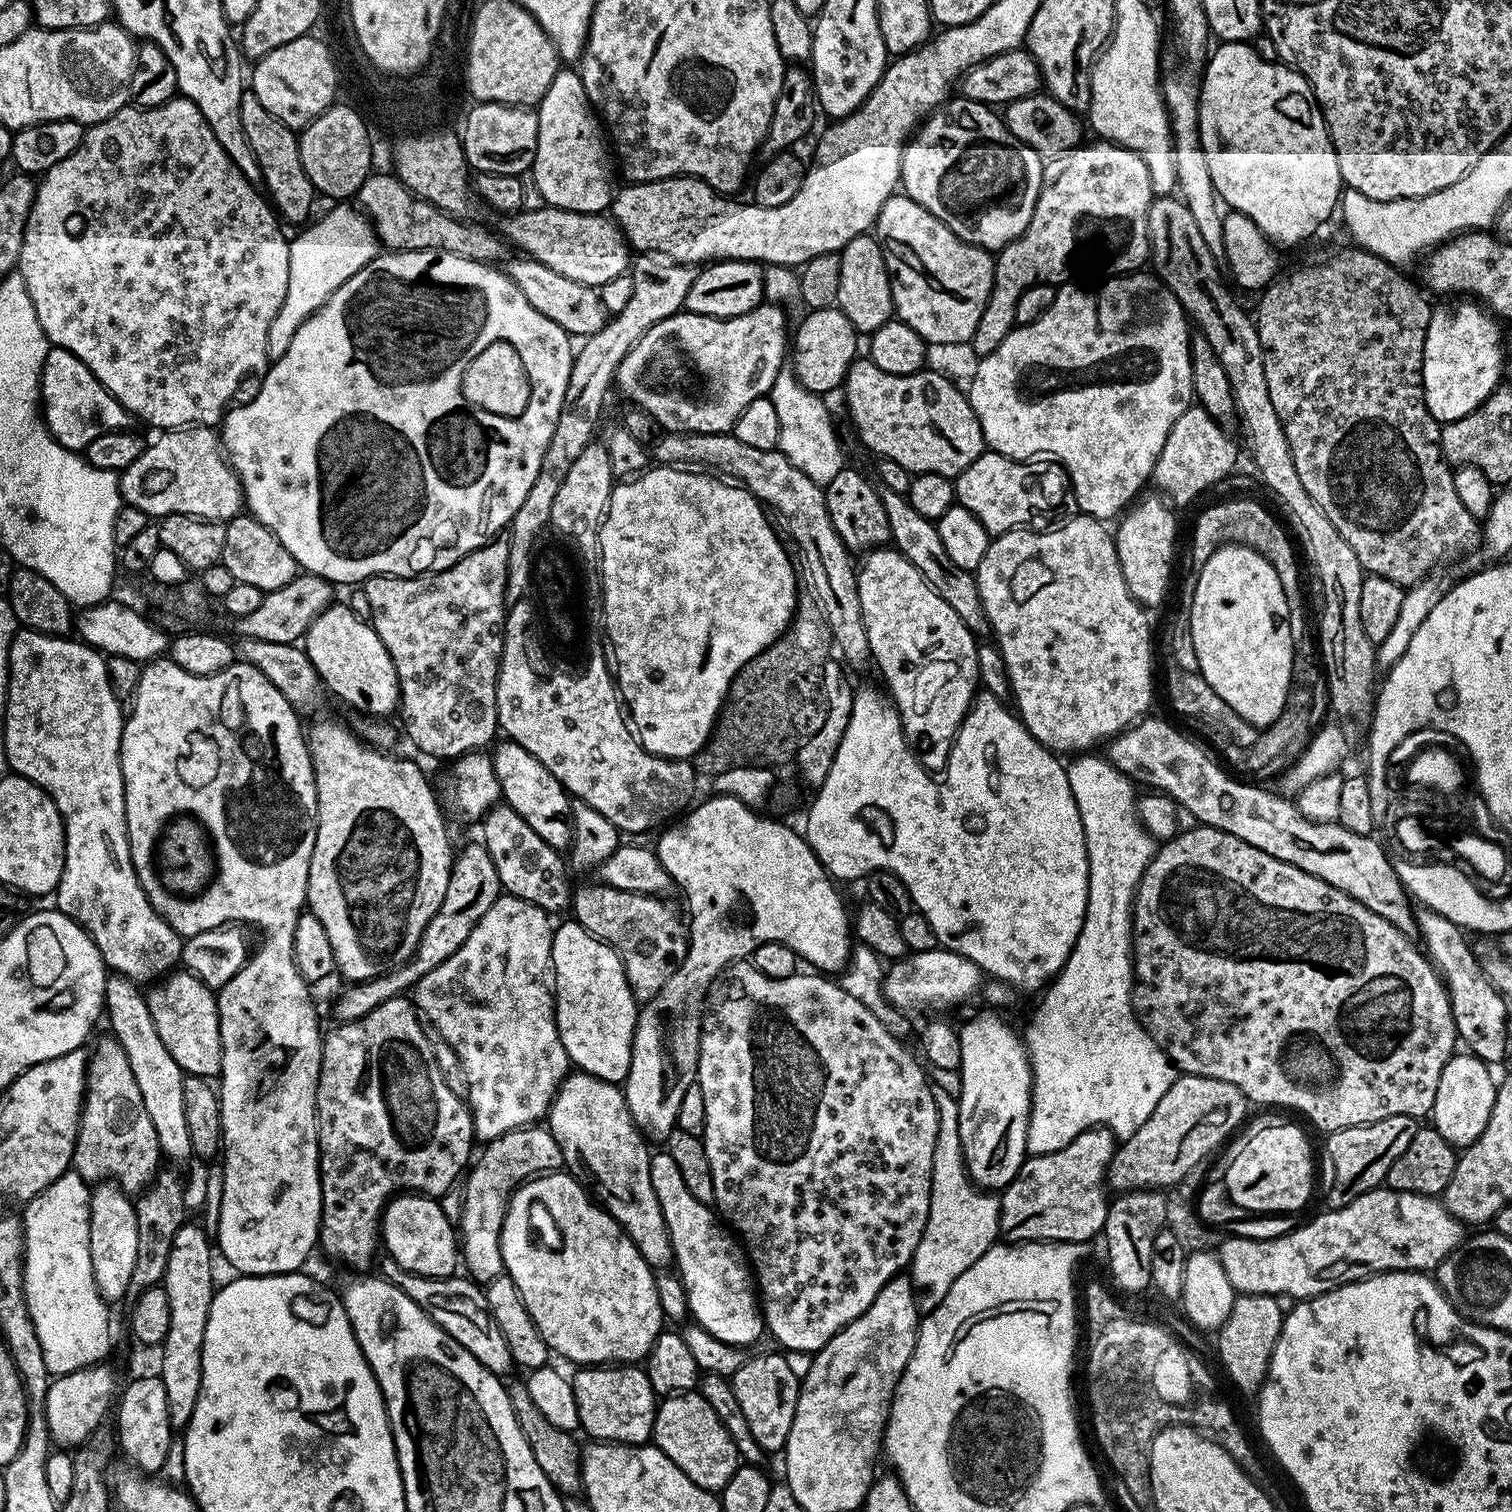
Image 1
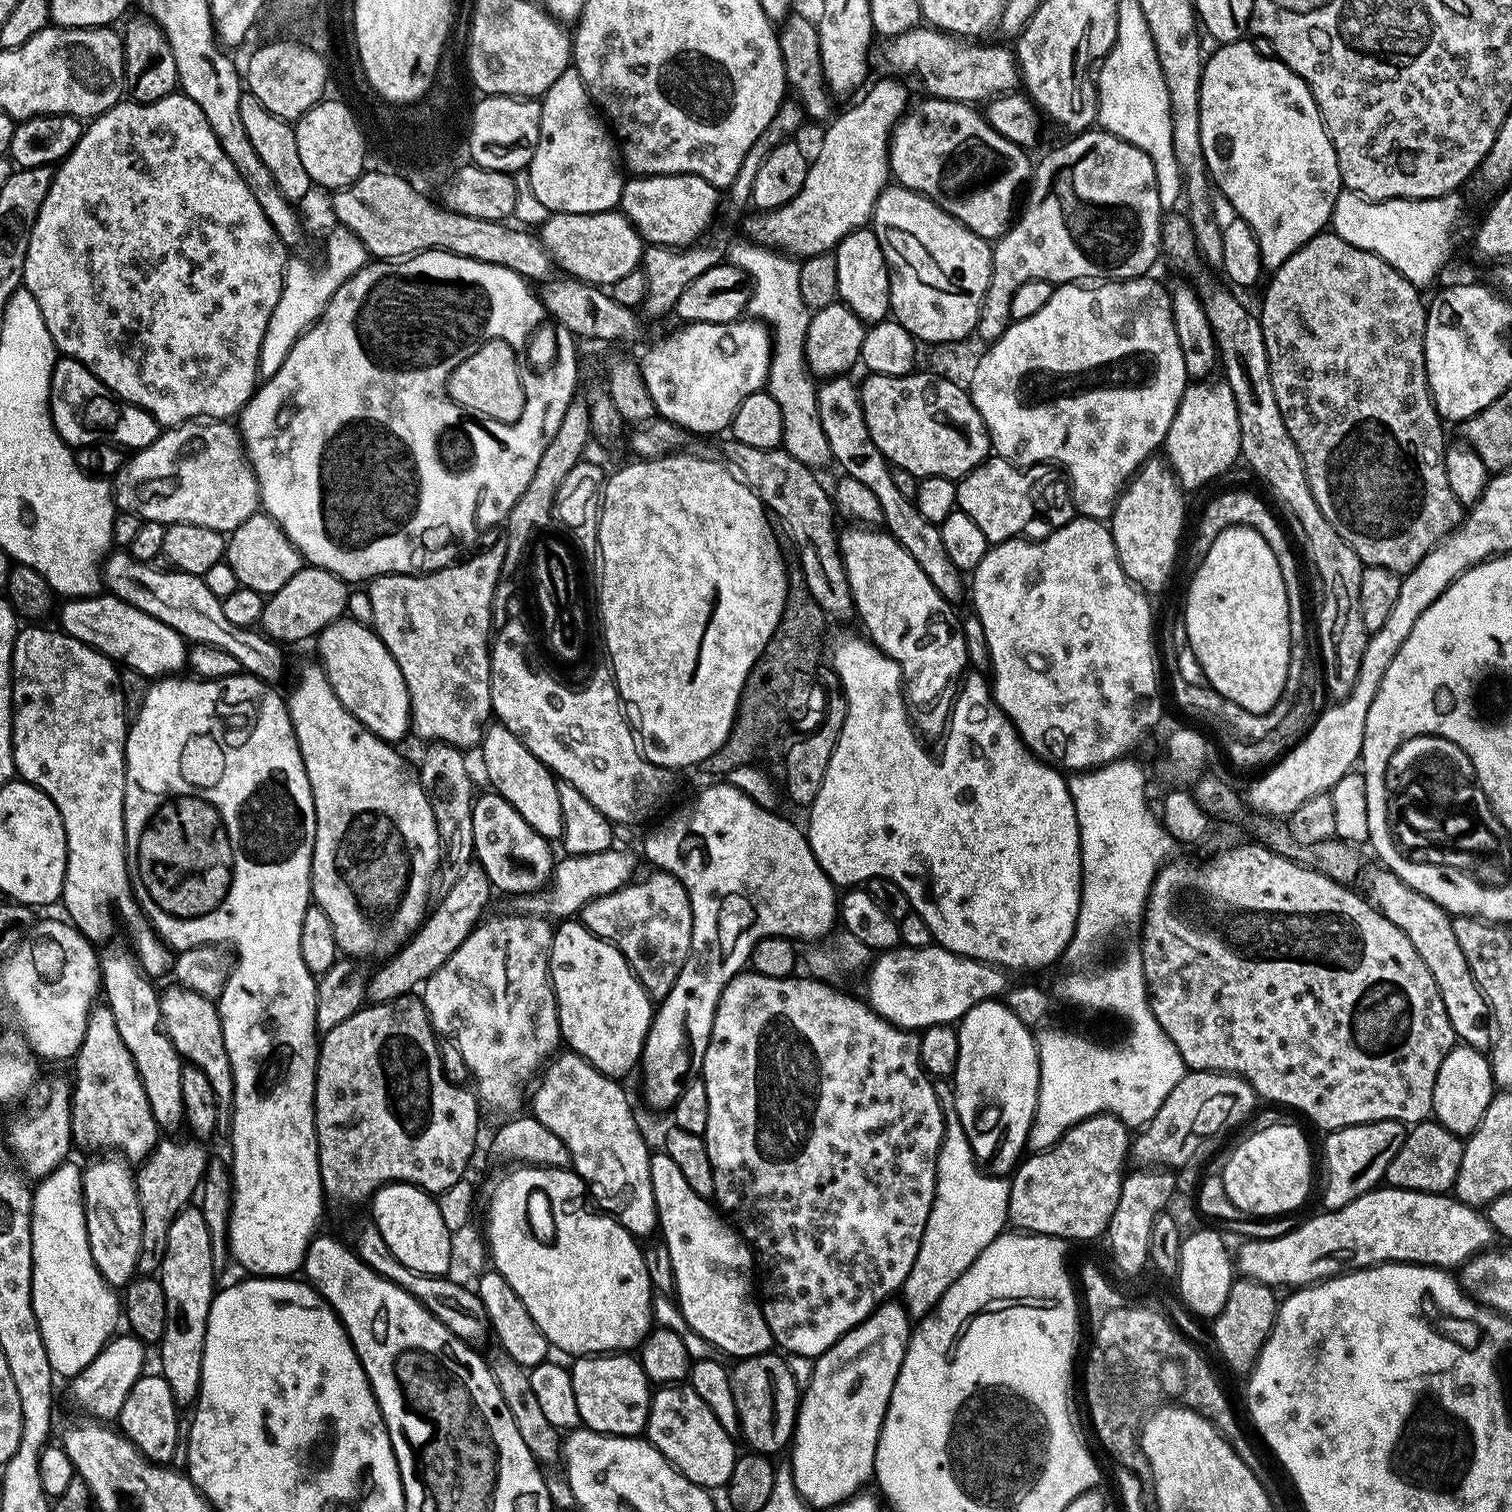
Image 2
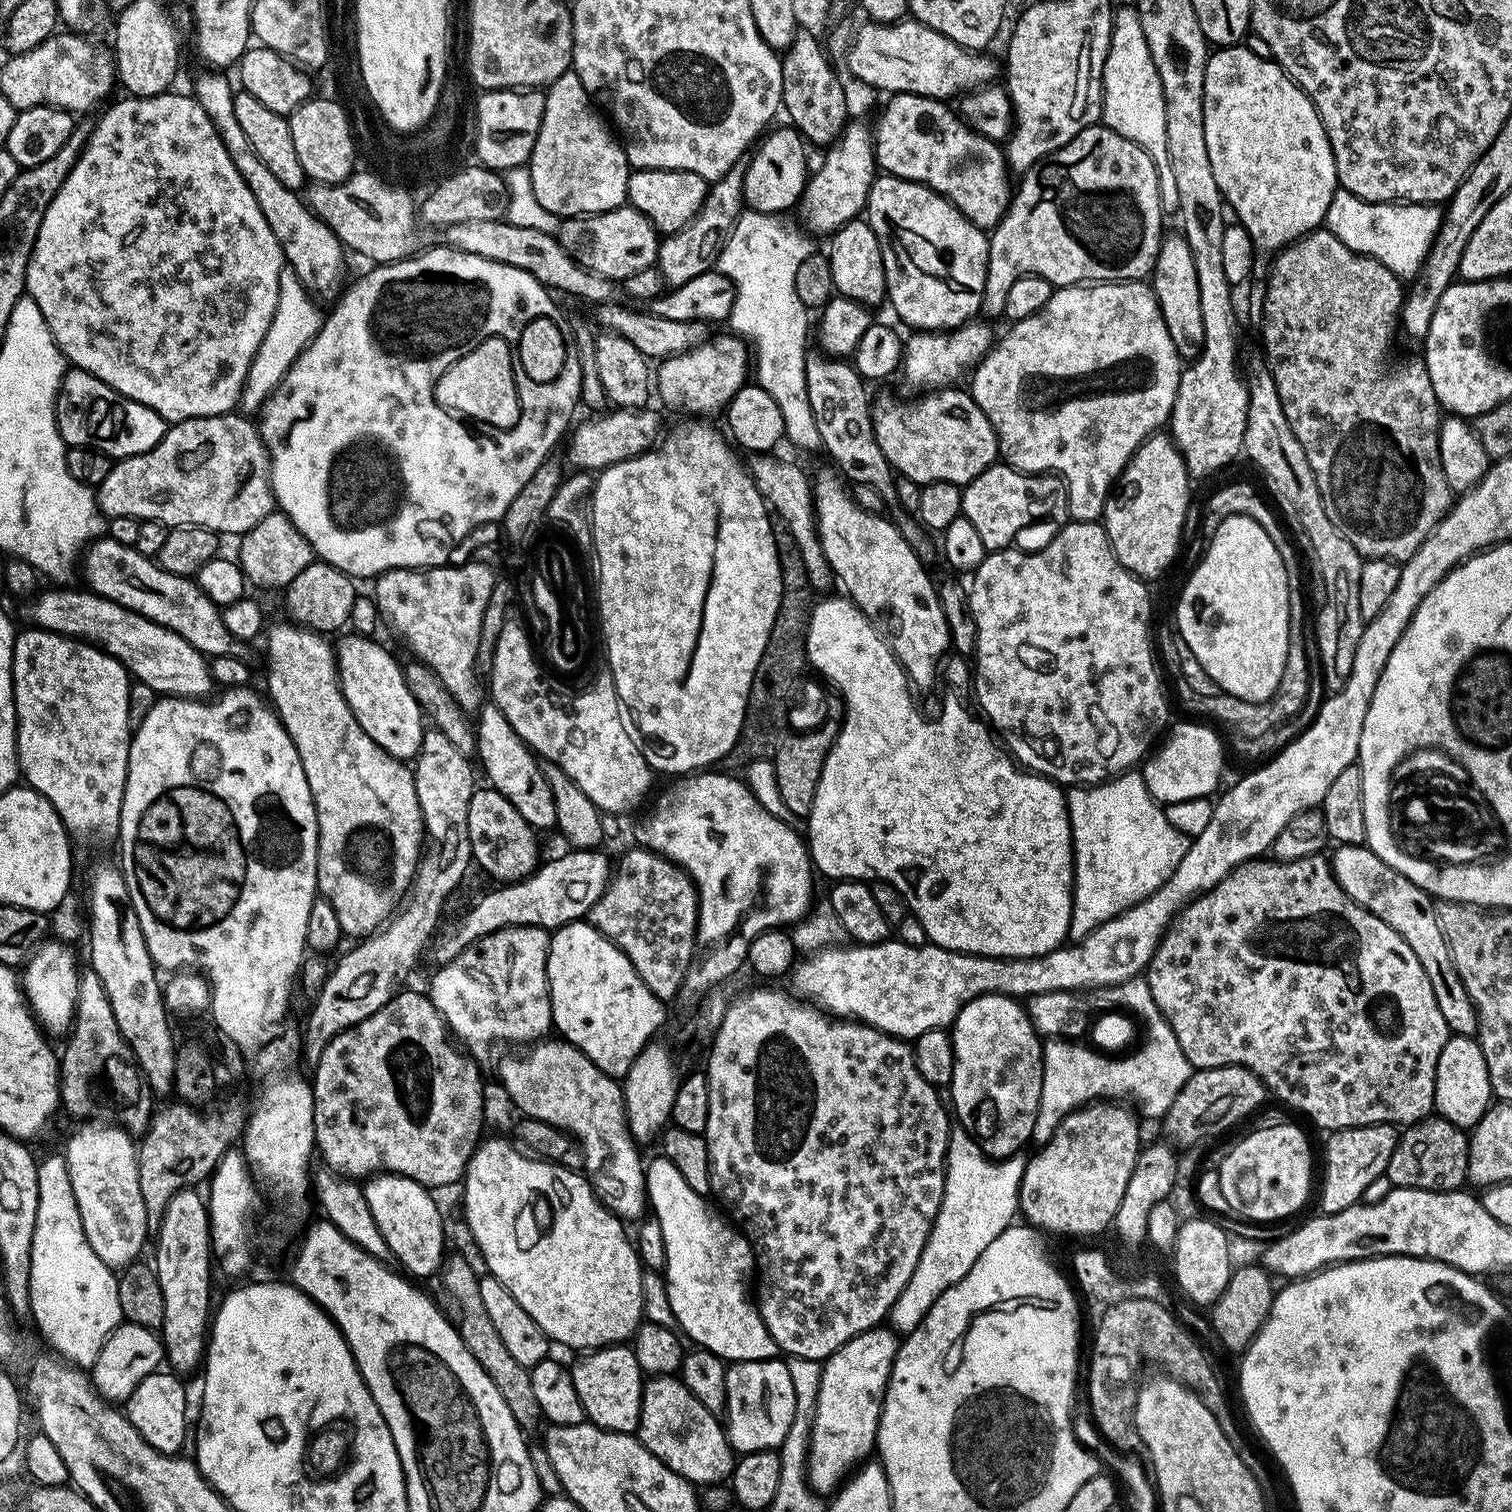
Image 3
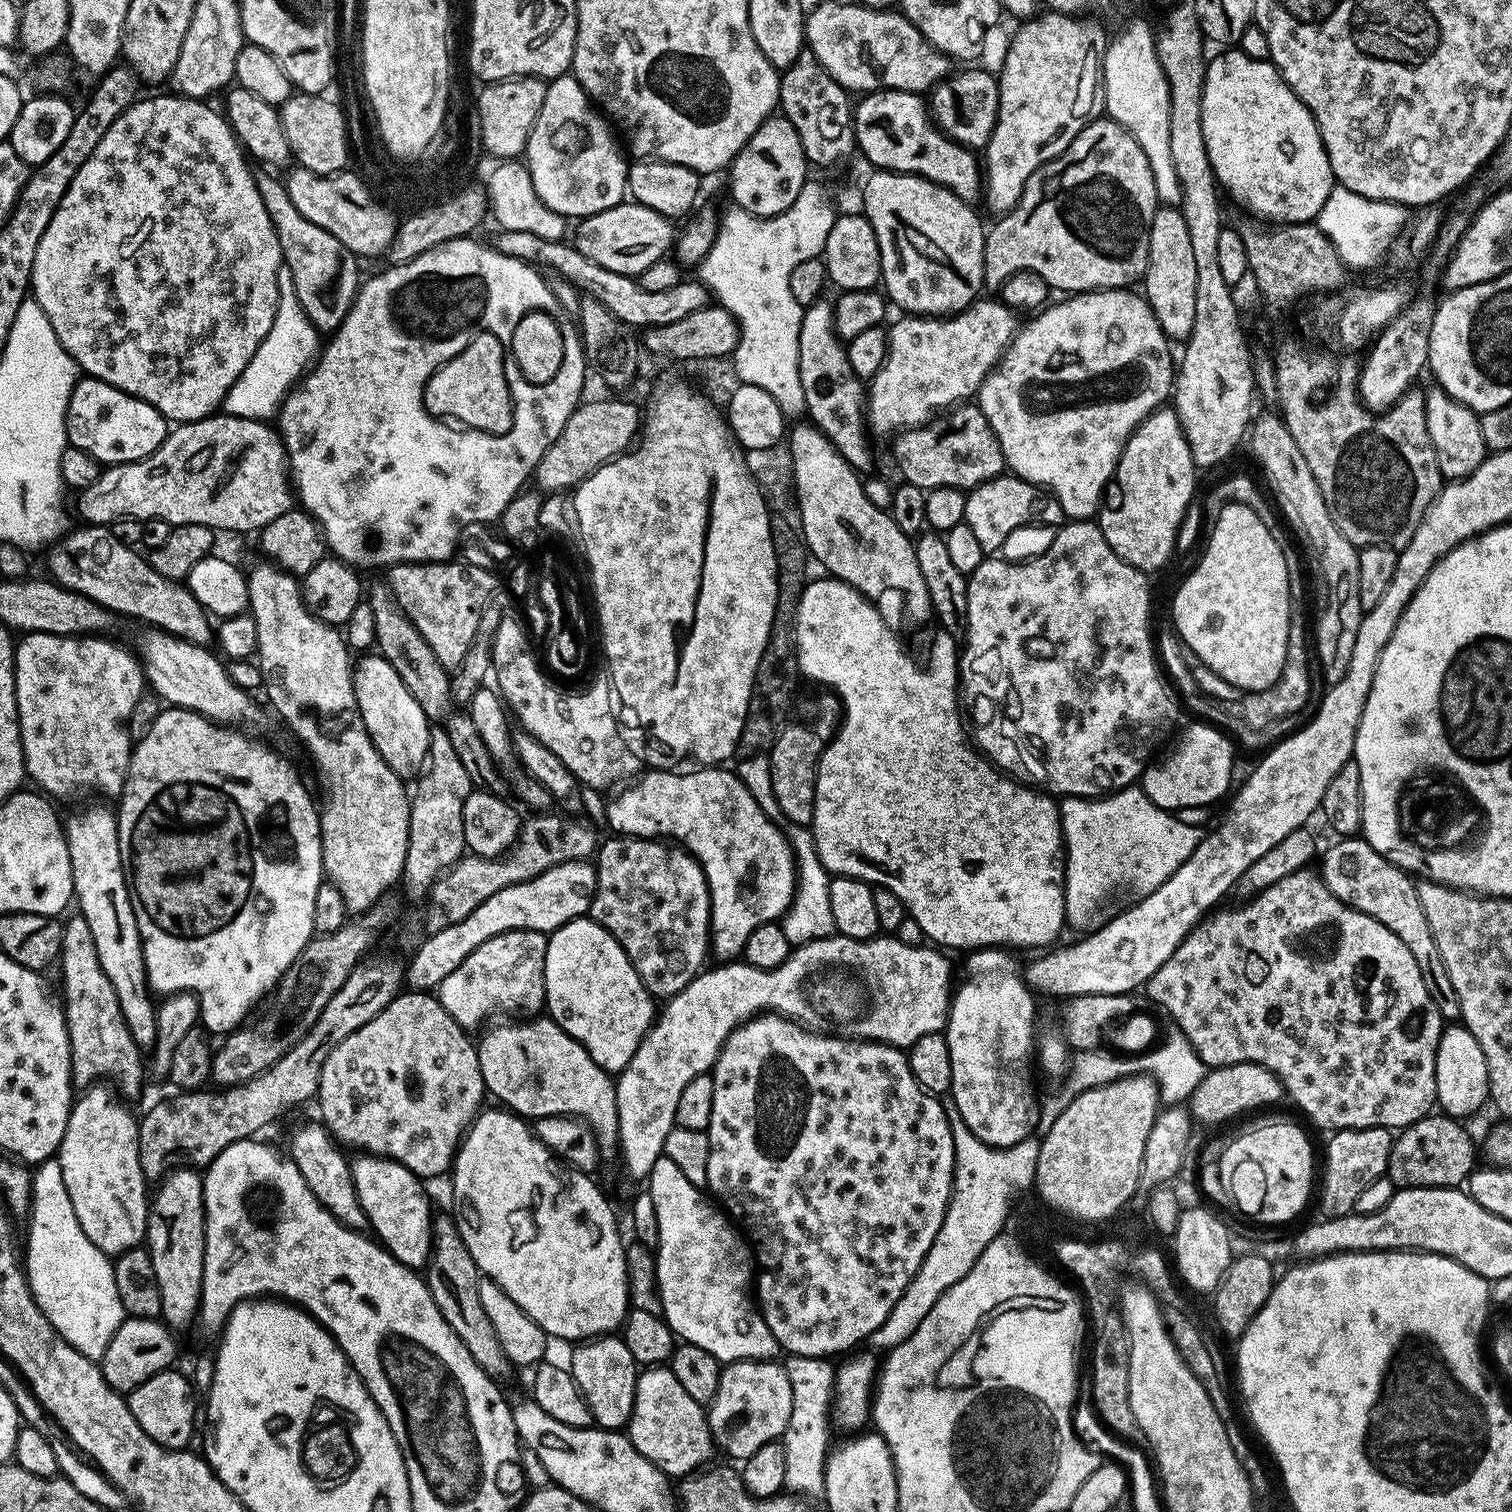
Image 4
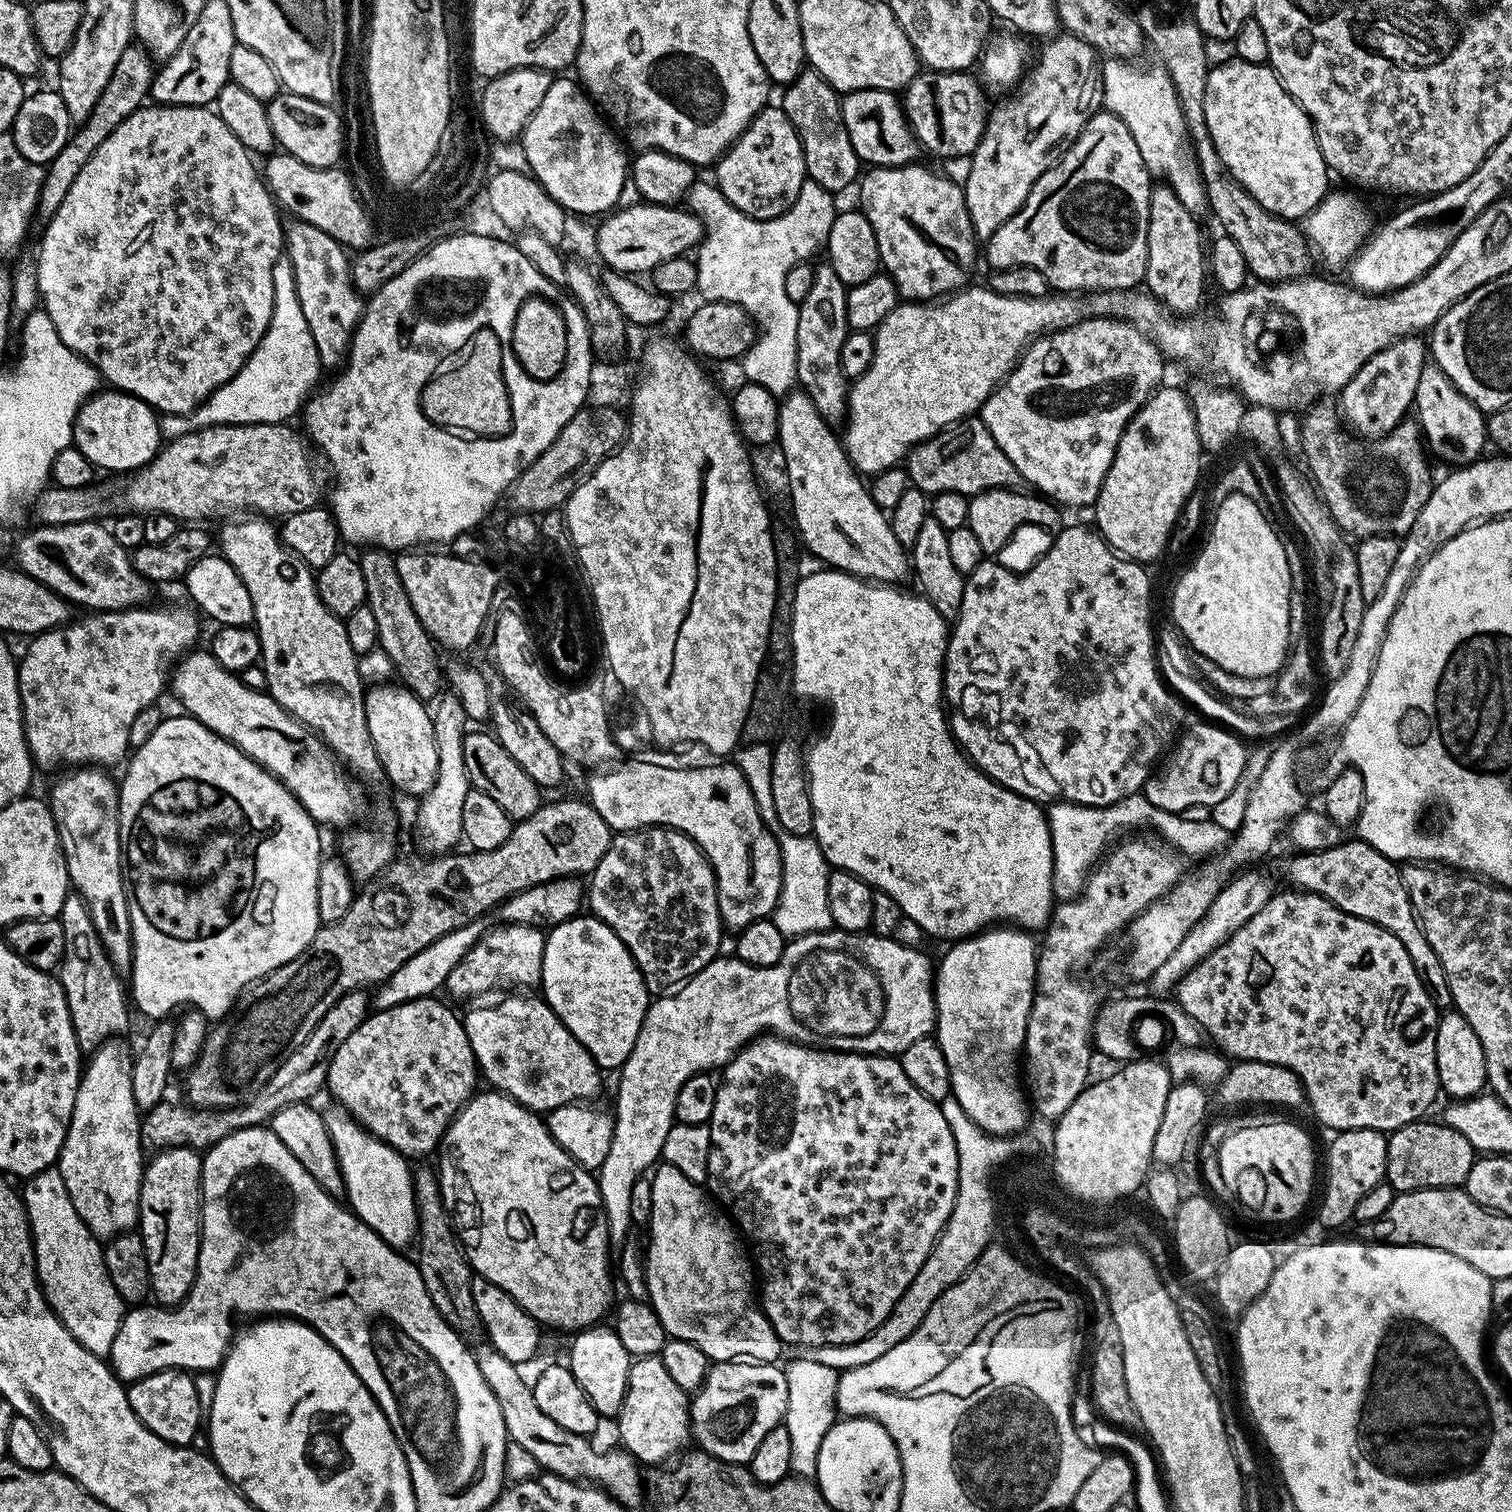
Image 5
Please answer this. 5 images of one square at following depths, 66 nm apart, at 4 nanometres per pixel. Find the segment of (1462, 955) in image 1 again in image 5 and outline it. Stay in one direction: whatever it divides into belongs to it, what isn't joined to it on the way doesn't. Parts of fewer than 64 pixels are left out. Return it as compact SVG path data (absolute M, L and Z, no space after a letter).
M1341 839L1334 847L1324 848L1320 852L1301 851L1296 854L1300 856L1294 856L1288 862L1288 880L1292 883L1289 885L1302 892L1318 894L1334 906L1346 910L1346 914L1374 922L1379 928L1394 934L1394 938L1406 946L1406 954L1410 954L1410 962L1414 962L1414 970L1418 970L1418 978L1426 994L1430 994L1430 1002L1434 1002L1437 1010L1451 1009L1452 995L1442 970L1442 962L1438 962L1434 946L1426 942L1426 934L1416 921L1397 861L1386 858L1362 839L1351 839Z

